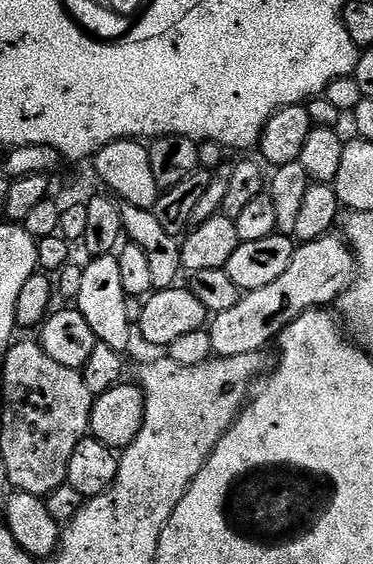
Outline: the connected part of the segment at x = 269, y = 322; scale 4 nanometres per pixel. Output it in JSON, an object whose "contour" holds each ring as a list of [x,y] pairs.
{"contour":[[[330,233],[315,241],[300,244],[287,265],[287,273],[271,281],[264,289],[255,289],[242,294],[239,302],[232,309],[223,309],[212,316],[207,330],[211,337],[213,354],[217,357],[239,357],[239,353],[264,352],[269,342],[276,340],[299,316],[308,311],[328,308],[328,303],[336,304],[341,294],[357,279],[357,256],[353,248],[345,242],[340,234]]]}

